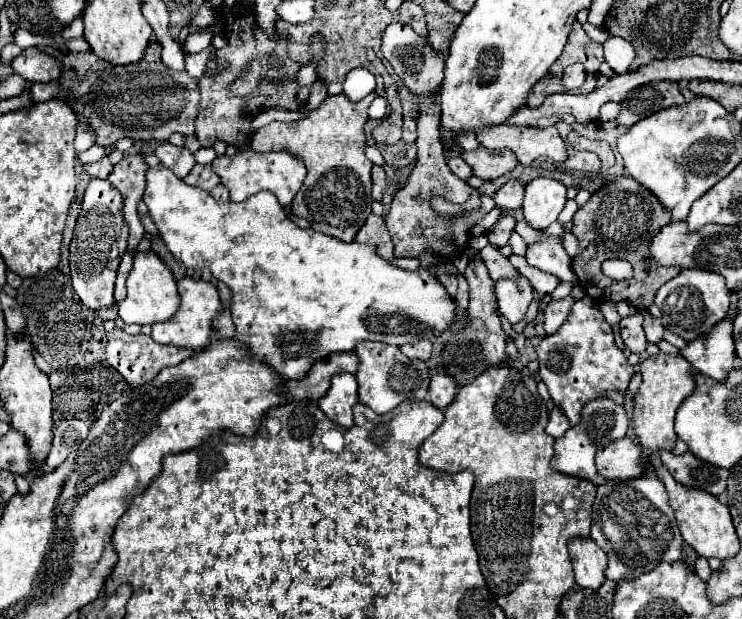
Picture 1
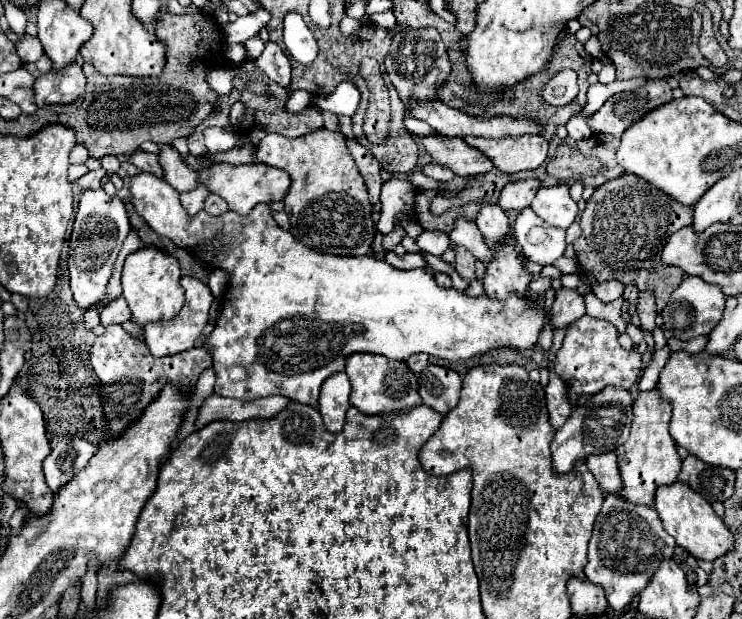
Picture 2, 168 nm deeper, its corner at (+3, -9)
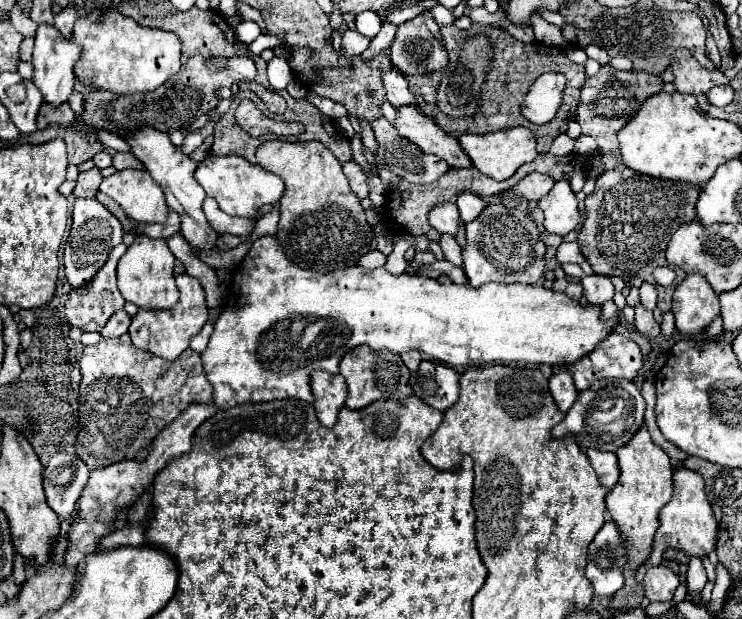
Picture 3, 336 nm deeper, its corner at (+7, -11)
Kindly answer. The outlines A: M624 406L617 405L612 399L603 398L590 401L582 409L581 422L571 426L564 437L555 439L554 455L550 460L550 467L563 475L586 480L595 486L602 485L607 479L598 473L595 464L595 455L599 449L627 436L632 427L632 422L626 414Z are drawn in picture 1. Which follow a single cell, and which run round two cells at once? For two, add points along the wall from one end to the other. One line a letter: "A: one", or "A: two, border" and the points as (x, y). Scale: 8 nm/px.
A: one

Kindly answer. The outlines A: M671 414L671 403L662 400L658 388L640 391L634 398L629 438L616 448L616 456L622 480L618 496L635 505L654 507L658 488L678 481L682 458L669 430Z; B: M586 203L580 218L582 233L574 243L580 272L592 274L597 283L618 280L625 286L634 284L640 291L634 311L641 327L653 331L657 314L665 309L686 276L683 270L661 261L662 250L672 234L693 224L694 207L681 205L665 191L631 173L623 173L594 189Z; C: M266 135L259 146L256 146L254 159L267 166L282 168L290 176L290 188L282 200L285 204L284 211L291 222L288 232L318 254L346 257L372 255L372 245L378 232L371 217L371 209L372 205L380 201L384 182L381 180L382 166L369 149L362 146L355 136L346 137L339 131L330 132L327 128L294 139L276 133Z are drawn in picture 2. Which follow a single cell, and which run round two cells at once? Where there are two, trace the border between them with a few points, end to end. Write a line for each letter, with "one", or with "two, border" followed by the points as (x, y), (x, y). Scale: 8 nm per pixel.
A: one
B: two, border (640, 291), (647, 289), (654, 296), (656, 307), (659, 311)
C: two, border (346, 137), (348, 154), (360, 173), (367, 197), (372, 204)

